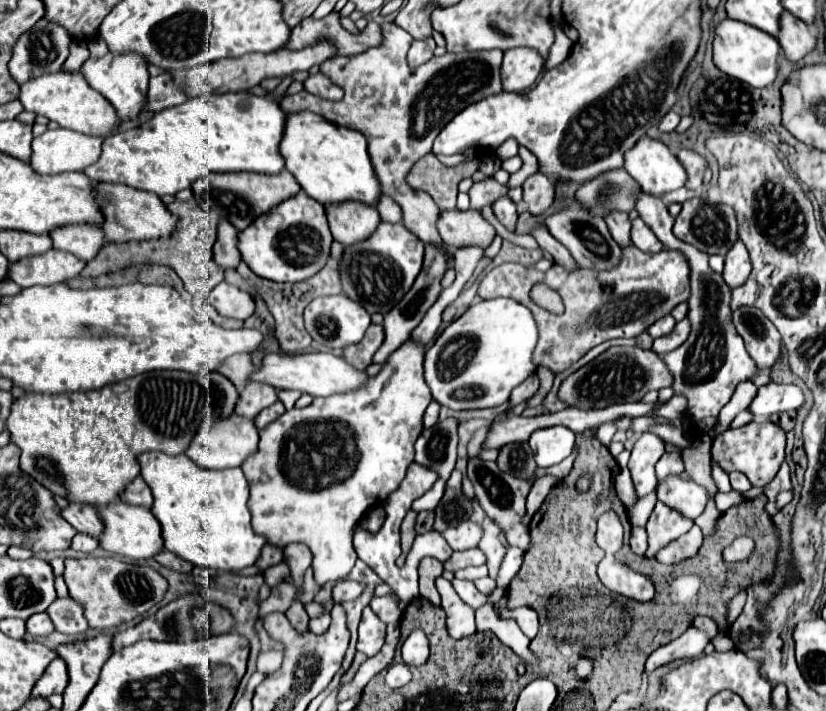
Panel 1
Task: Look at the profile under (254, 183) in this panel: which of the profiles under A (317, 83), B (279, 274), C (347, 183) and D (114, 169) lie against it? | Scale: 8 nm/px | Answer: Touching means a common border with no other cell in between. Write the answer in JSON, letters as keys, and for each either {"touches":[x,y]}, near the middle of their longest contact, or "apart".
{"A":"apart","B":{"touches":[269,211]},"C":{"touches":[294,178]},"D":{"touches":[236,172]}}

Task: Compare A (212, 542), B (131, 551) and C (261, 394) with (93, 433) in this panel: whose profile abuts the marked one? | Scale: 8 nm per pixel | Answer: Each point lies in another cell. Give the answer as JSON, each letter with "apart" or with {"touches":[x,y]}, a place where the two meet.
{"A":{"touches":[154,450]},"B":{"touches":[109,503]},"C":{"touches":[236,402]}}

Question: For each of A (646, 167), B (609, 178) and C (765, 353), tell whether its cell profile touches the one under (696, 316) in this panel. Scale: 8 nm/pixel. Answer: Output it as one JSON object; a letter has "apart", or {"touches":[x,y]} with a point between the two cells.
{"A":{"touches":[651,194]},"B":{"touches":[638,200]},"C":{"touches":[743,342]}}

